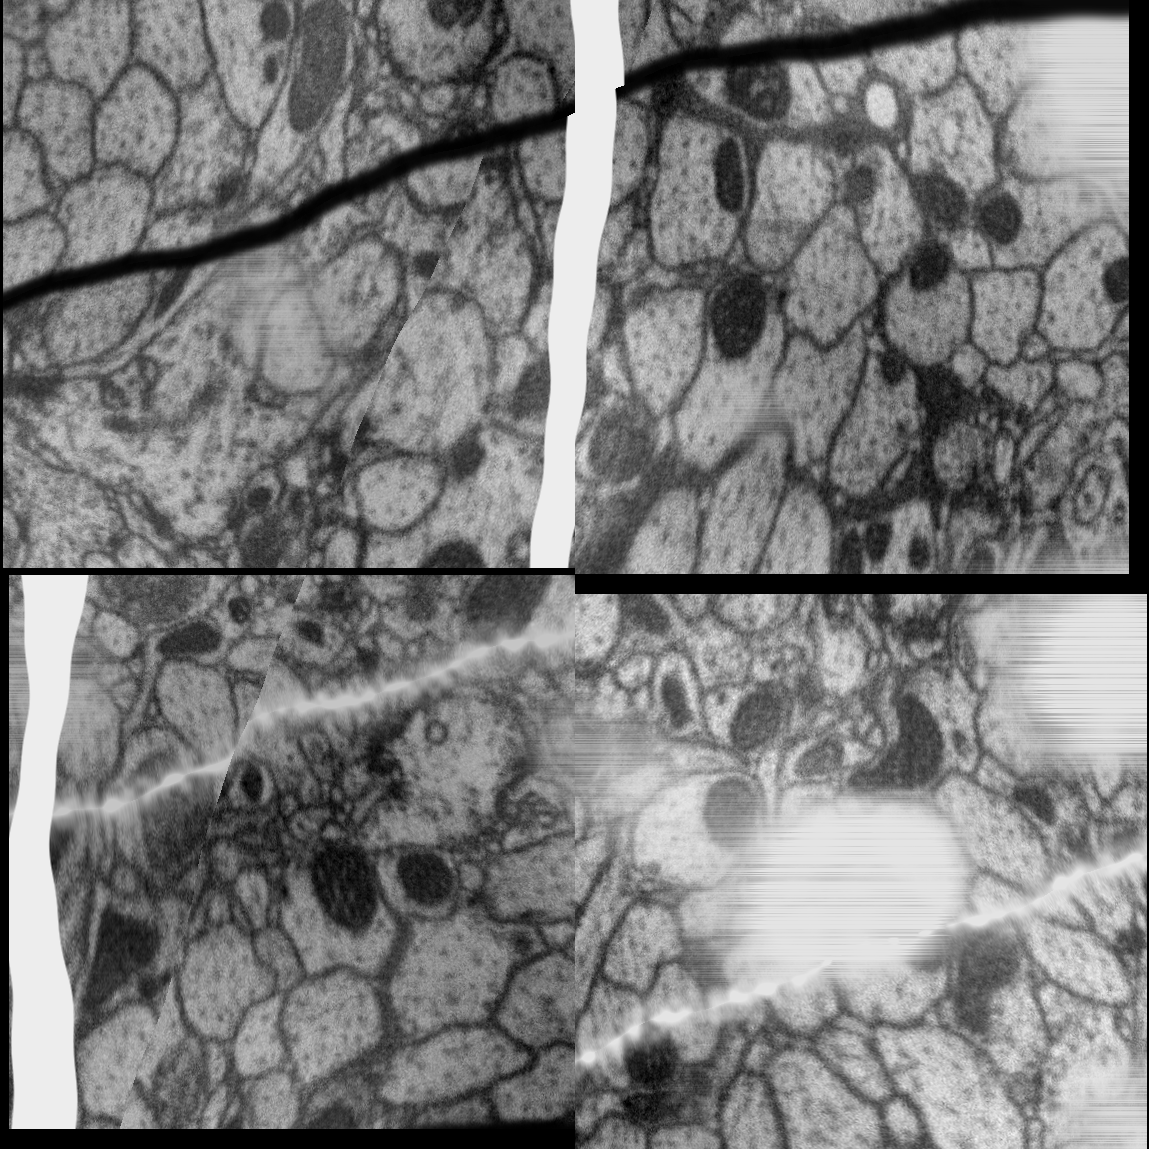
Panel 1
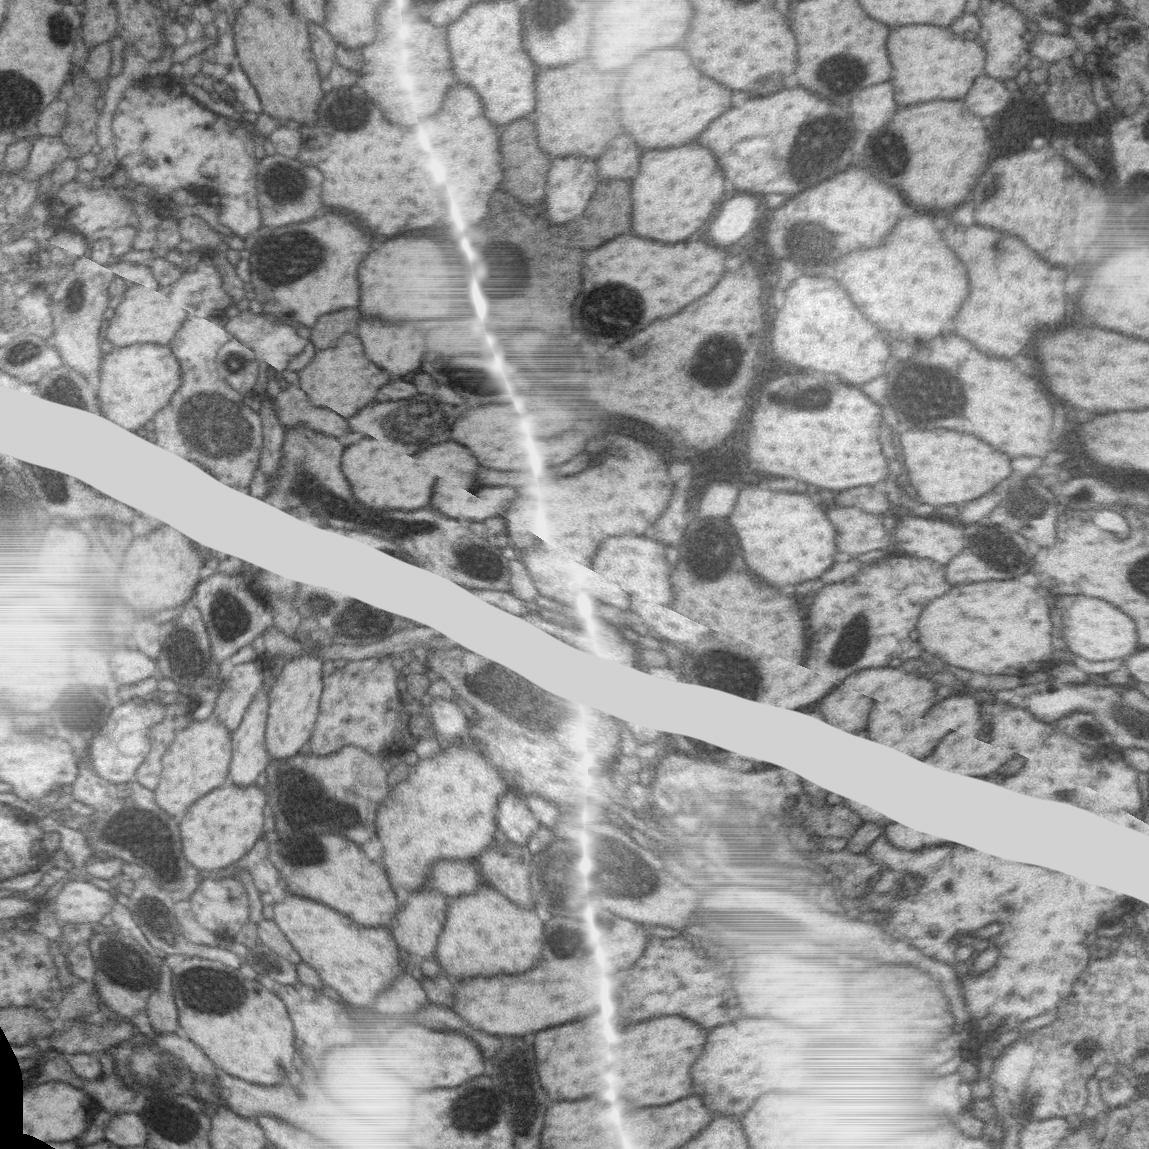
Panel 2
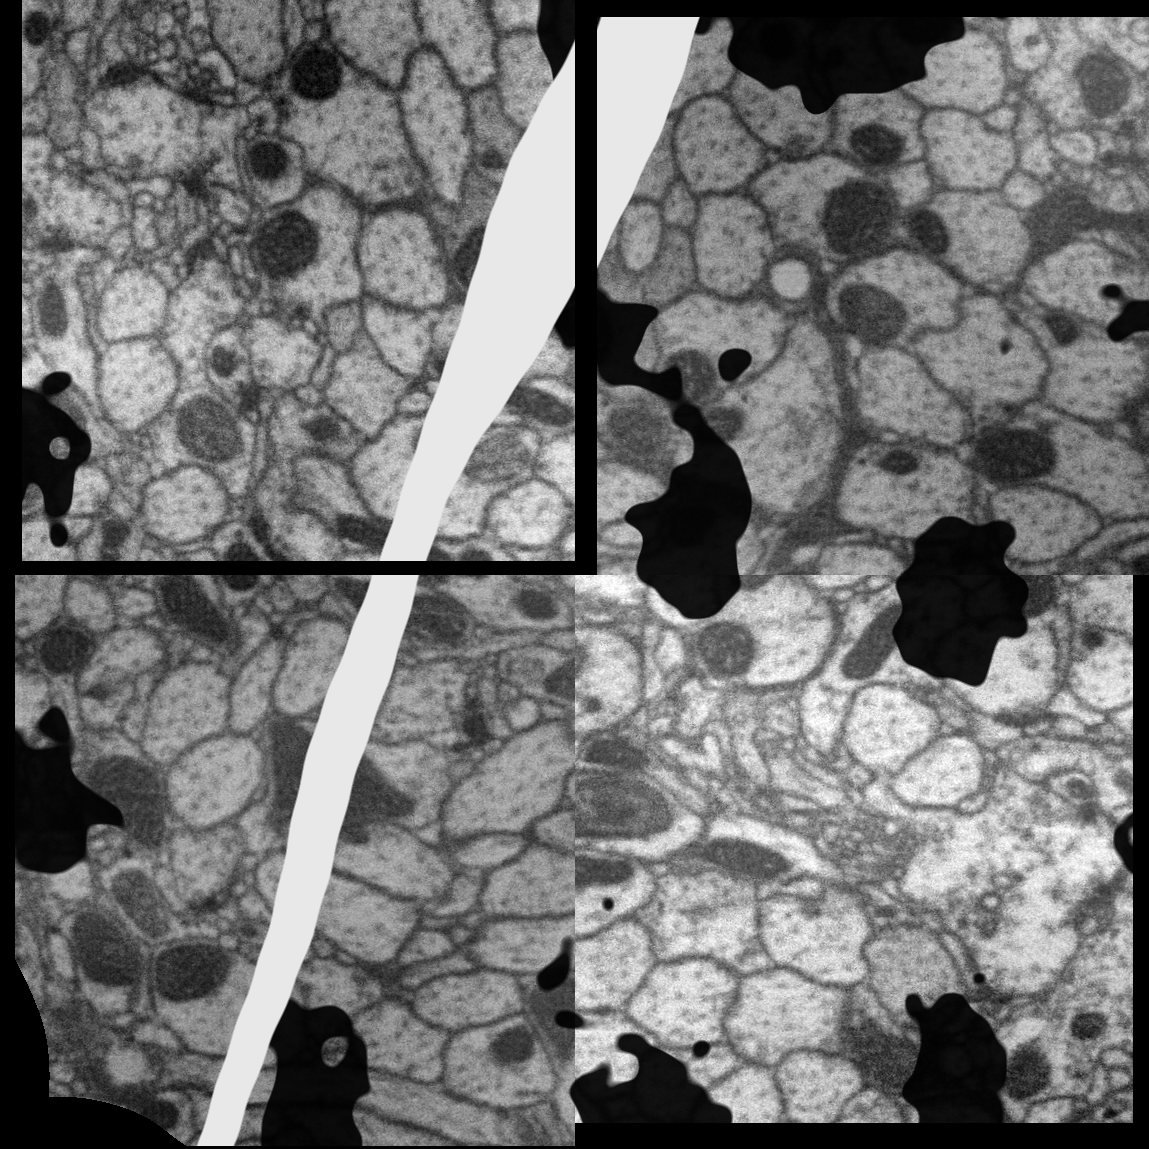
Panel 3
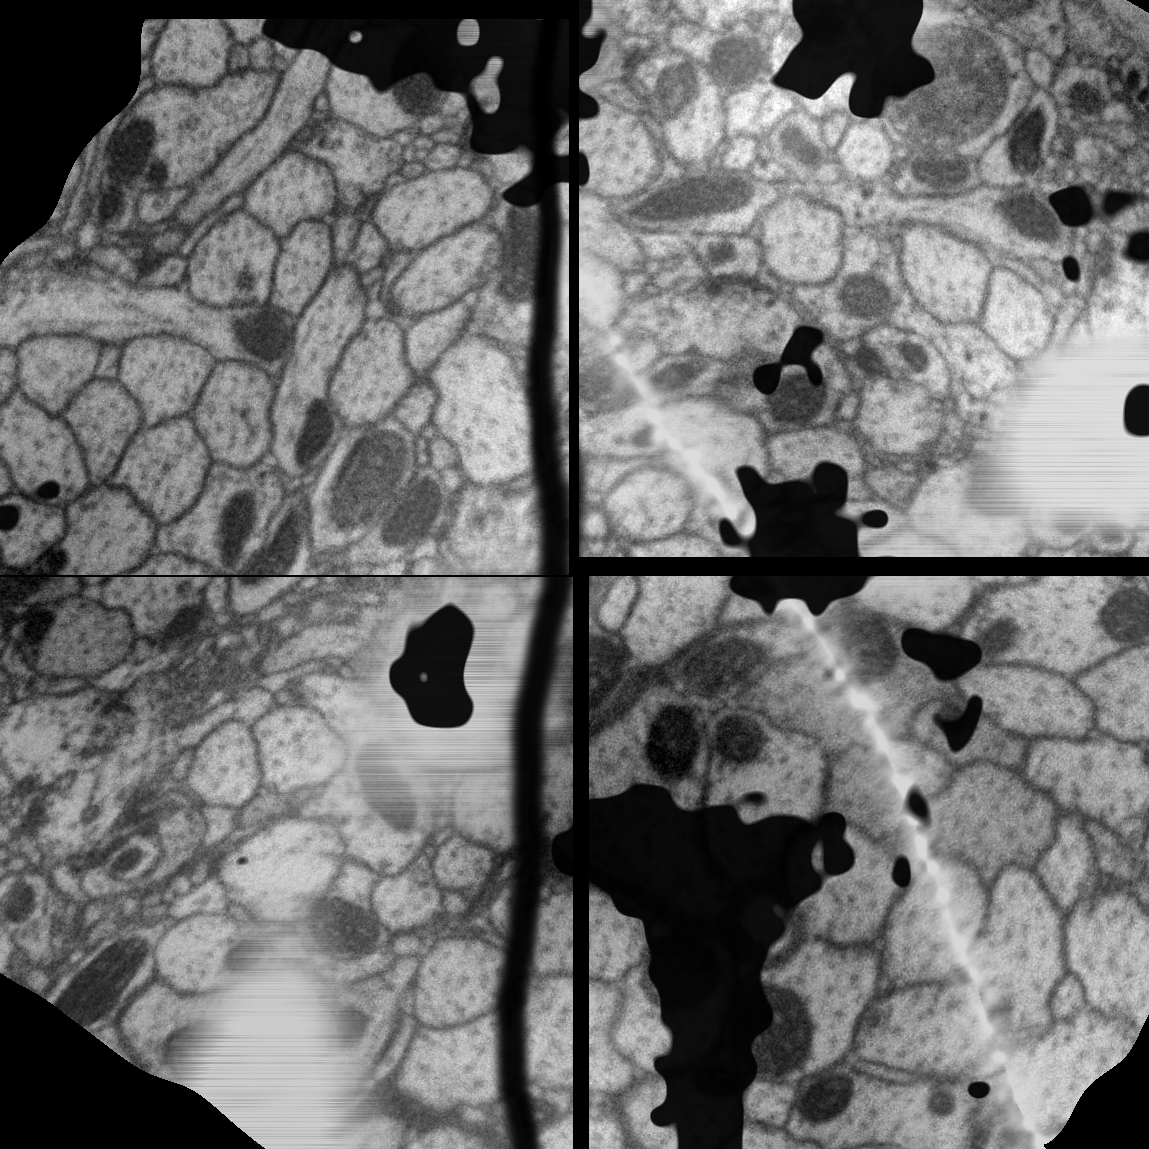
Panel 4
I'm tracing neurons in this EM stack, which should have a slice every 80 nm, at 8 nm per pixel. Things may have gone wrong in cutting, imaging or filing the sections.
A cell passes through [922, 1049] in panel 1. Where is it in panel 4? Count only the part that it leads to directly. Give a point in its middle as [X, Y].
[481, 414]

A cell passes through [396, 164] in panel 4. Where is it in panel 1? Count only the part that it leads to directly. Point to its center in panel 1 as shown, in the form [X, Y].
[703, 912]

